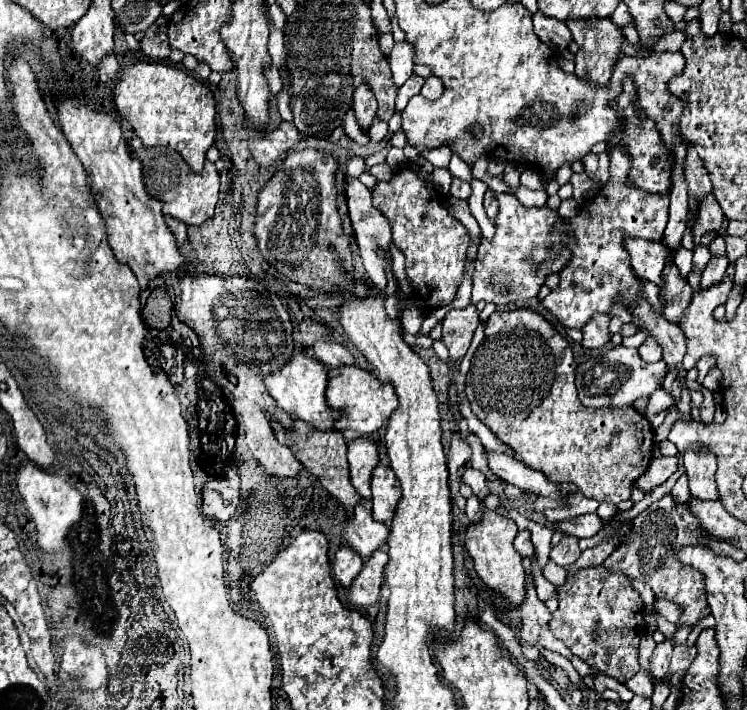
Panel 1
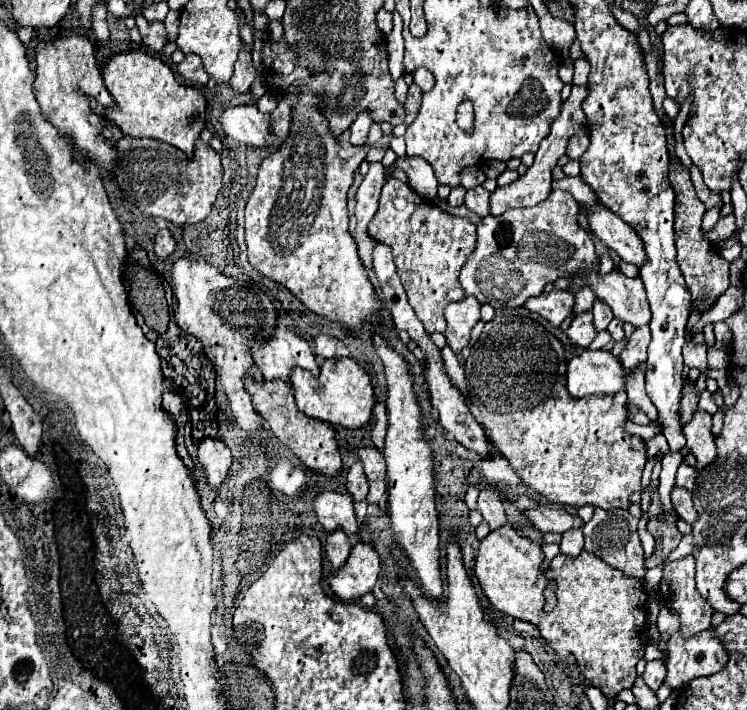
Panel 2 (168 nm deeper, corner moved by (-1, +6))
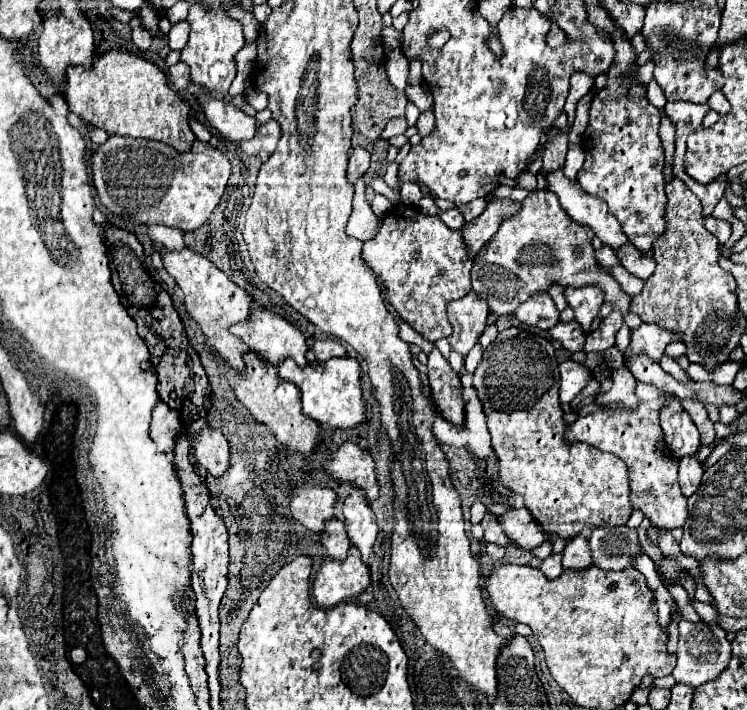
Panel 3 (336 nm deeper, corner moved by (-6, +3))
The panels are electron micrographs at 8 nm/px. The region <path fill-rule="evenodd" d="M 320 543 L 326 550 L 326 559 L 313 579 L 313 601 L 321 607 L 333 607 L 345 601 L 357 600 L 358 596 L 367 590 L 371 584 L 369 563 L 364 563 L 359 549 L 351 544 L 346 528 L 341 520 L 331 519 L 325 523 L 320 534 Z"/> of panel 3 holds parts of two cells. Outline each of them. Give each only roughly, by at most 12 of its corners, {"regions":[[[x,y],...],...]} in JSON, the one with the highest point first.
{"regions":[[[325,523],[326,557],[344,561],[352,546],[344,523]],[[352,545],[344,561],[324,559],[313,579],[321,607],[357,600],[370,565]]]}

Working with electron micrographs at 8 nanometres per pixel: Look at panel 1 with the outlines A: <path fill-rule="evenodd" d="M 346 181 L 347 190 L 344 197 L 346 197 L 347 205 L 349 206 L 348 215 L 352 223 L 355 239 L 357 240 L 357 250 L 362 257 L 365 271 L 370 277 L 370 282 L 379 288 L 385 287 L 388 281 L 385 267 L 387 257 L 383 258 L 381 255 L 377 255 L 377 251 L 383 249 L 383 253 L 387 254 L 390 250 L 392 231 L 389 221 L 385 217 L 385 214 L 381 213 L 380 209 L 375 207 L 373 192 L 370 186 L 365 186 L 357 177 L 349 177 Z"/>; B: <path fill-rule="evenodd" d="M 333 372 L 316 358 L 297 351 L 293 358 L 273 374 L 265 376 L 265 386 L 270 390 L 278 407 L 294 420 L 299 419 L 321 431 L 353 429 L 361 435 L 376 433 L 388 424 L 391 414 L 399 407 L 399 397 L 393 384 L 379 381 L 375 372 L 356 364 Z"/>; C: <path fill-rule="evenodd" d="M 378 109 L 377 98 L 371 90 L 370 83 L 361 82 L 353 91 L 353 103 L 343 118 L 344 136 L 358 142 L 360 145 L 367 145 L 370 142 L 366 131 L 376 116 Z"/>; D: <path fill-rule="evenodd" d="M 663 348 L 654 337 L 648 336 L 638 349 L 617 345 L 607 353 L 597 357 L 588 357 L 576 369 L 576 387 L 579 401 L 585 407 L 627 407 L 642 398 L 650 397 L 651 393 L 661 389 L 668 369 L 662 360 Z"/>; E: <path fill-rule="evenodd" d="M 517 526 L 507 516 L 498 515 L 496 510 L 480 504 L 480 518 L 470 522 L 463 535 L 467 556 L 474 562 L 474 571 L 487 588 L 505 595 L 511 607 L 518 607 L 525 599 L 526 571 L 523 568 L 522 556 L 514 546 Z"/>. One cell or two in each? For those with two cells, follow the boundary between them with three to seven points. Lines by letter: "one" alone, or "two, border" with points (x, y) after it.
A: one
B: two, border (329, 372), (325, 391), (326, 403), (341, 411), (333, 425), (335, 429)
C: two, border (351, 106), (358, 122), (357, 124), (364, 132)
D: two, border (638, 349), (640, 356), (647, 362), (661, 360)
E: one

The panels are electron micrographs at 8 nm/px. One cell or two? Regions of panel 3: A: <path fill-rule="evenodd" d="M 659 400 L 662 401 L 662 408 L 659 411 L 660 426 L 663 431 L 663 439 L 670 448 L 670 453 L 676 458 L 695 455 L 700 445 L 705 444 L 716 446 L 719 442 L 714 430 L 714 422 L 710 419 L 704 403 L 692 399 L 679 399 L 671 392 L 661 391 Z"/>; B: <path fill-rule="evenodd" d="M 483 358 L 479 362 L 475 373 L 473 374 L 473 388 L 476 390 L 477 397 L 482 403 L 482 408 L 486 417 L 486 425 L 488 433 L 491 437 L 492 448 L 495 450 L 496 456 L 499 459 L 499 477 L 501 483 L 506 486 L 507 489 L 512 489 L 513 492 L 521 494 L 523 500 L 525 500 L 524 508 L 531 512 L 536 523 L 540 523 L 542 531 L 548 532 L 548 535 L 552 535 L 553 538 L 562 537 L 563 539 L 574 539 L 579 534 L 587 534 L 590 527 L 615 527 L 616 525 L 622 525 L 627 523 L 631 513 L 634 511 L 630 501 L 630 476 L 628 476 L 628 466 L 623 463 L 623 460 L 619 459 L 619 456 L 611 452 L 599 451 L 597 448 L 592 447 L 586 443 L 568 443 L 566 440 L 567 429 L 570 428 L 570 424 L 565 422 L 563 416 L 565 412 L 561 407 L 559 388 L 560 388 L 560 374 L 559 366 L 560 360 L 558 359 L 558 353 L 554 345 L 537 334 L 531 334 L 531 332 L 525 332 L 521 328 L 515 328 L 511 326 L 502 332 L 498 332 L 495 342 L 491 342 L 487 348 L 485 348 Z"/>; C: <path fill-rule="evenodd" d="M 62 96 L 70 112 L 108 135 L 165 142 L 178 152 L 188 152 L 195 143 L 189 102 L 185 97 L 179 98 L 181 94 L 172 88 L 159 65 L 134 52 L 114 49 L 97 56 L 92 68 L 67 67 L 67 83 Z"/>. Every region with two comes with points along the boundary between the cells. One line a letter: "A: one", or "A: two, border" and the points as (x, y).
A: two, border (682, 399), (680, 401), (682, 409), (698, 429), (700, 444)
B: one
C: one

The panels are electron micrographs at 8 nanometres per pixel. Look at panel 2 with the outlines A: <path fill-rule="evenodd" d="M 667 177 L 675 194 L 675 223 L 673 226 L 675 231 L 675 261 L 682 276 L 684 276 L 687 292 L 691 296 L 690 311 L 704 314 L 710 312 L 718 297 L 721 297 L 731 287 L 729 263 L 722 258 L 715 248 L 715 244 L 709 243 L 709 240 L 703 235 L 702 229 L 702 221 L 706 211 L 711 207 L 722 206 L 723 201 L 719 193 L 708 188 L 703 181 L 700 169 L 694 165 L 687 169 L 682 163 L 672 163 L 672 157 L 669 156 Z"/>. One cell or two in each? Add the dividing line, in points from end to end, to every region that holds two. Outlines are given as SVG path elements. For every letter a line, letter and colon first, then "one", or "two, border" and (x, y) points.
A: two, border (688, 169), (695, 195), (707, 209)

